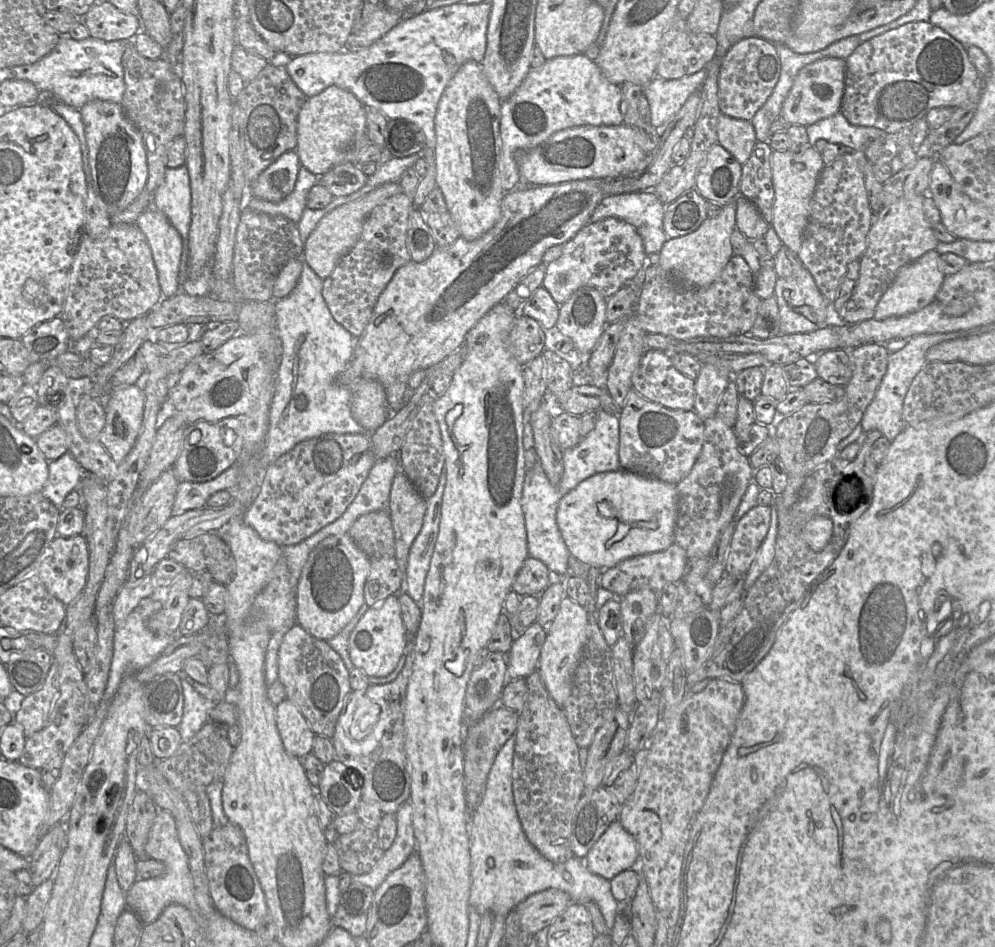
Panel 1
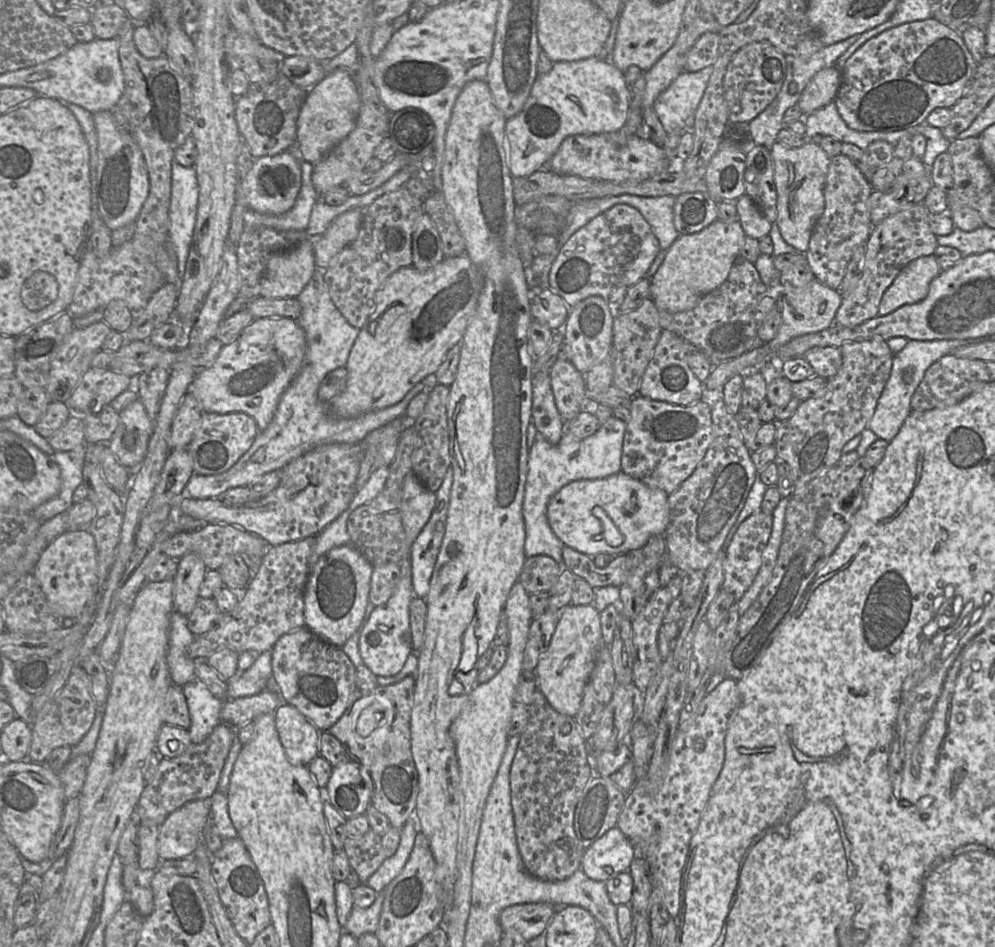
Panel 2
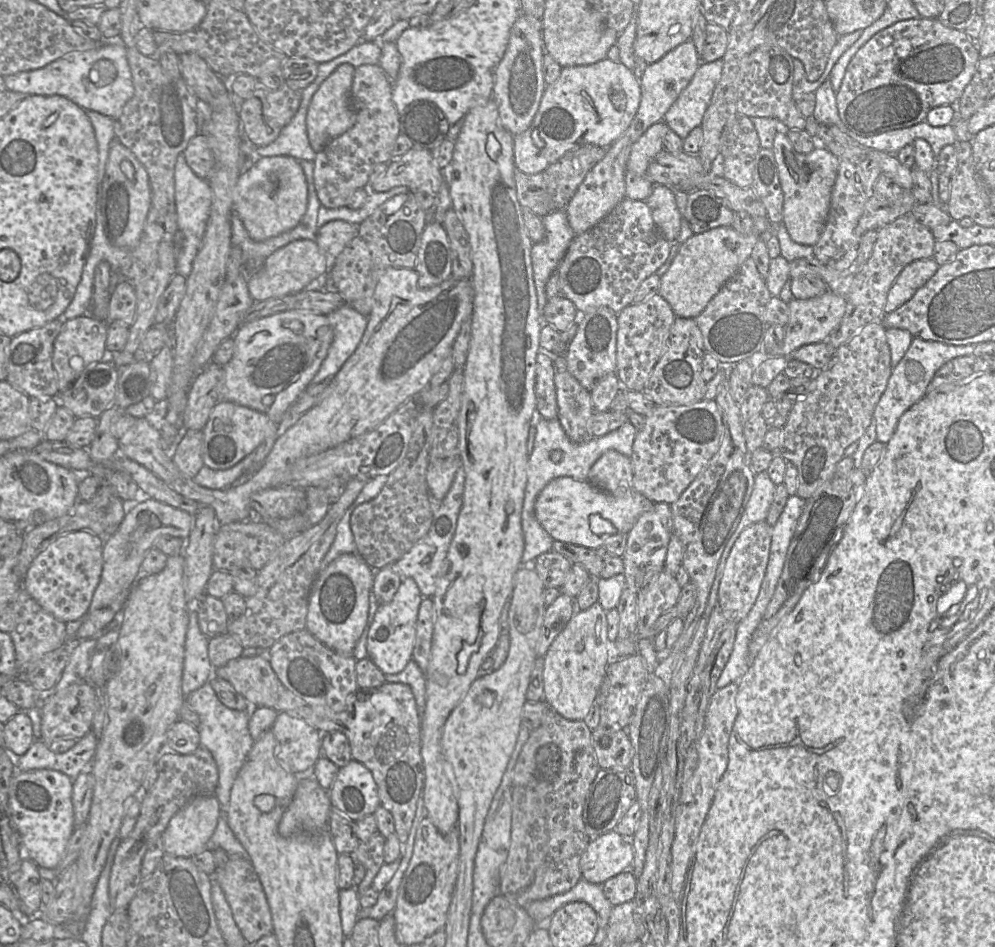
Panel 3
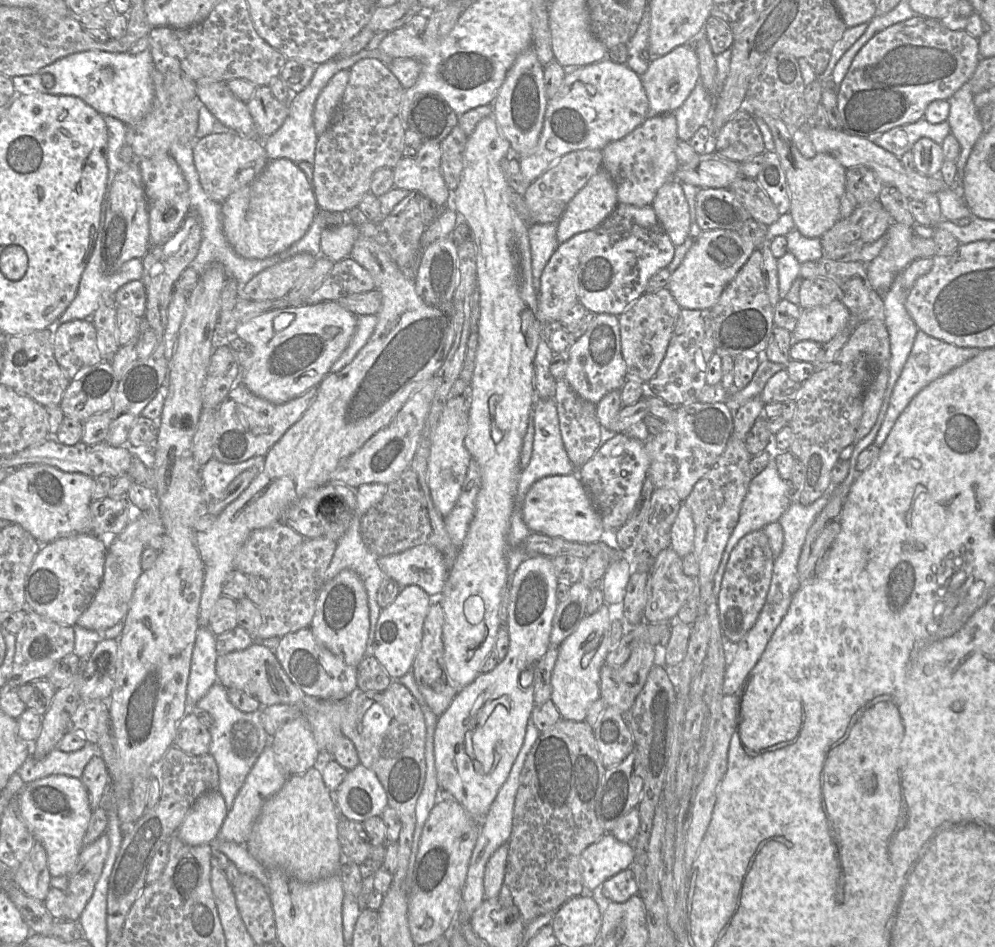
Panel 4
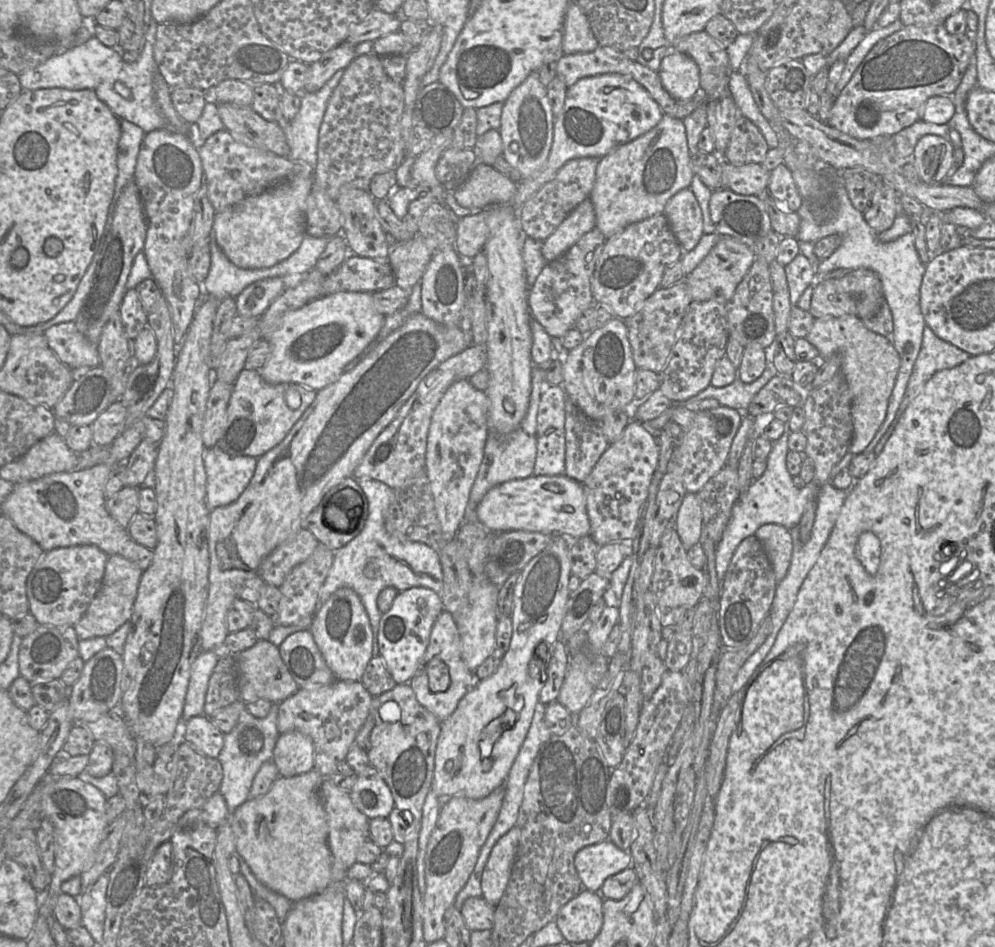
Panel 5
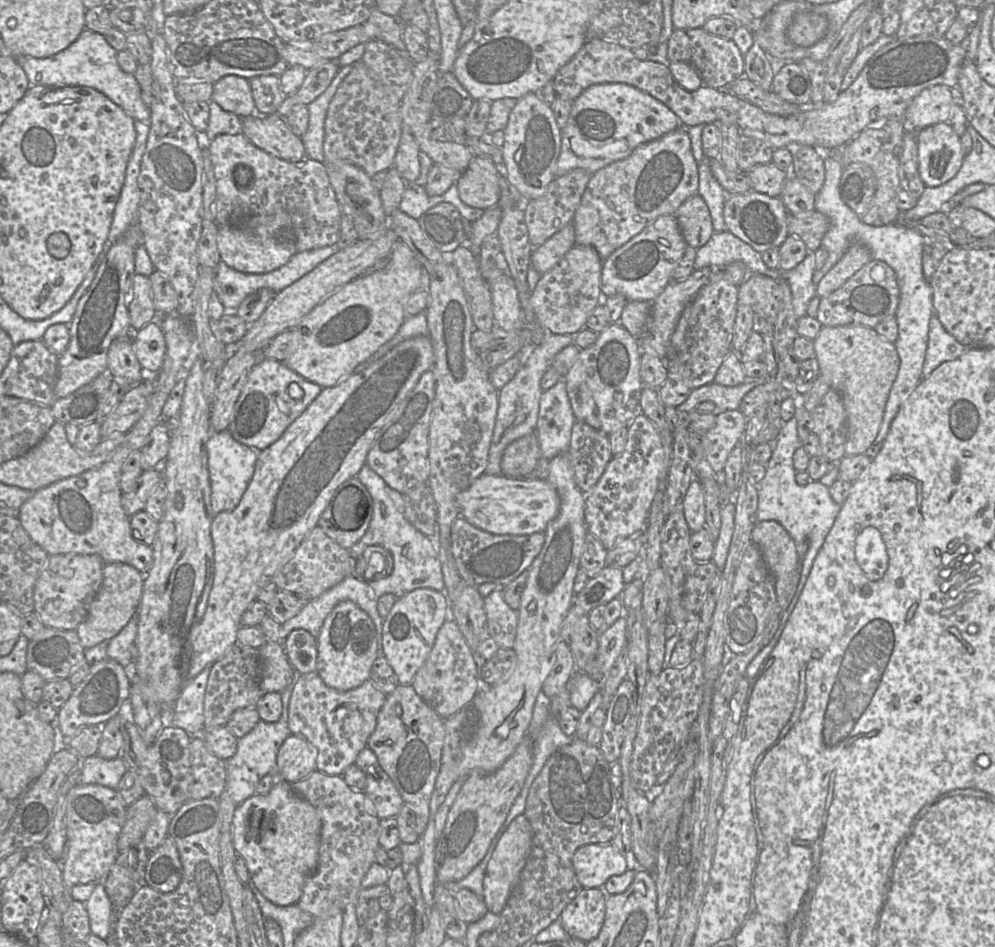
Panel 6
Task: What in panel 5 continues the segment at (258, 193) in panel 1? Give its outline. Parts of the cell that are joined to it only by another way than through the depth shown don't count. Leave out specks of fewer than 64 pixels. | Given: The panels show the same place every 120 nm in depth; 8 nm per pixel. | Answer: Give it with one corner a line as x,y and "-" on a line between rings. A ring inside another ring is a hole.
307,163
299,164
300,167
287,180
215,213
213,234
216,242
235,266
269,268
299,248
306,234
306,201
313,187
313,169

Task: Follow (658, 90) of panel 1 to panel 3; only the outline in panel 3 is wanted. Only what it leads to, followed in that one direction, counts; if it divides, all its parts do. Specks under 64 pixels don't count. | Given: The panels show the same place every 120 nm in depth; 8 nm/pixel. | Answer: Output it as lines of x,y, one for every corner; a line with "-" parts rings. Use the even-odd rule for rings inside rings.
722,59
708,63
701,62
690,83
680,93
676,101
666,112
663,120
668,127
683,140
695,127
701,125
704,113
710,104
714,89
721,78
722,68

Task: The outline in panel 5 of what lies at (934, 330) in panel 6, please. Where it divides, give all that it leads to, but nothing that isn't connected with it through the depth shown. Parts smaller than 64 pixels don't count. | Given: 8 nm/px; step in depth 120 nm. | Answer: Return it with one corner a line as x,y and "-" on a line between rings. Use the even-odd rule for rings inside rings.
927,326
923,330
921,349
897,412
898,418
909,403
921,392
926,382
938,371
953,368
967,359
970,354
939,338

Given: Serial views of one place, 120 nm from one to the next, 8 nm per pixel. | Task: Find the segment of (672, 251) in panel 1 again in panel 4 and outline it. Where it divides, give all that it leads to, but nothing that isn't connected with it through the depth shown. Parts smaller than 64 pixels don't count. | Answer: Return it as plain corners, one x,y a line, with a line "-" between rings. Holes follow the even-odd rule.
723,229
702,231
686,253
679,267
671,274
666,287
682,309
710,310
756,249
753,243
743,240
736,231

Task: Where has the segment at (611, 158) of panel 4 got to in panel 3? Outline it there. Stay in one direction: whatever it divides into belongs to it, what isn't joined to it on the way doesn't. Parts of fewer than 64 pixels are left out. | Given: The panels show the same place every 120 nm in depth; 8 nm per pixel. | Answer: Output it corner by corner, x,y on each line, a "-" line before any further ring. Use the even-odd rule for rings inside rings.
664,120
651,125
632,145
626,162
625,197
632,200
647,199
654,184
648,178
648,167
656,156
664,150
663,137
670,129

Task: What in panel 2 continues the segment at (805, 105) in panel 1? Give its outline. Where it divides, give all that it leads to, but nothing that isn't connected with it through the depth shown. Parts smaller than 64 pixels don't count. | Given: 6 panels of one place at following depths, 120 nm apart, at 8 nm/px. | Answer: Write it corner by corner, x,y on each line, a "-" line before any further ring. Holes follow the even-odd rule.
835,66
817,72
804,88
797,104
805,116
834,101
842,73

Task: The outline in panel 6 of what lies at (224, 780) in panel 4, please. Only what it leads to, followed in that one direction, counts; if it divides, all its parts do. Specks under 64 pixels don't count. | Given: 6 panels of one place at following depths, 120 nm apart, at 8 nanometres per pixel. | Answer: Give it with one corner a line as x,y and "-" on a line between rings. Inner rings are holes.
294,682
281,692
283,708
280,719
274,723
268,723
260,719
248,734
238,739
235,755
224,760
226,770
225,790
237,806
256,794
256,786
262,777
267,774
278,776
277,752
284,740
291,735
288,726
288,707
293,688

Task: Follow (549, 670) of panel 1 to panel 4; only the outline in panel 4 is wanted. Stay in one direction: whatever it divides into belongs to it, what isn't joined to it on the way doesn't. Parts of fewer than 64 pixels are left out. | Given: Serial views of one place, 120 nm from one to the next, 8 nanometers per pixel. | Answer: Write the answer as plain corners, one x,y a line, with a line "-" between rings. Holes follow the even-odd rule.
603,604
597,612
586,615
578,628
558,646
558,658
551,676
551,700
565,720
584,721
591,705
600,698
600,670
609,652
611,627
610,604

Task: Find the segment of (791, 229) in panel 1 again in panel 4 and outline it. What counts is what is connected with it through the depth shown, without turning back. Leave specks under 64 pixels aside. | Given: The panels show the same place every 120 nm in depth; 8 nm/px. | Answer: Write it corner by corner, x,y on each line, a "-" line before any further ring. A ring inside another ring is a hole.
754,111
768,125
781,166
785,172
790,210
796,229
805,237
820,238
840,220
841,200
845,193
846,168
833,156
816,153
811,159
805,158
797,149
792,138
792,128
782,120
761,111

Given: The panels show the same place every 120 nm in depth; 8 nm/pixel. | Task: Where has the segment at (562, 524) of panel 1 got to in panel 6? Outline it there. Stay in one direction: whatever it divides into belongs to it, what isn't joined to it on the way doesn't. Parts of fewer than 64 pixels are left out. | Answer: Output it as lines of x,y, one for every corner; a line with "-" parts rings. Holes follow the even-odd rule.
482,474
471,486
457,496
460,517
470,524
496,535
530,535
545,532
548,524
558,515
560,498
556,489
543,477
513,478
505,475

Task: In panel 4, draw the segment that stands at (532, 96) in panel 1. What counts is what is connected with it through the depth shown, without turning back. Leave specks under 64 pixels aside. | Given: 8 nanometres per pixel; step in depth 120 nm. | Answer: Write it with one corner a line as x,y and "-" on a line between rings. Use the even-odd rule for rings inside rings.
608,58
583,67
566,69
566,76
559,92
551,99
545,112
543,129
532,153
519,157
520,169
525,179
532,183
565,154
582,149
603,150
609,143
620,140
650,116
649,101
641,75
627,64
616,63

